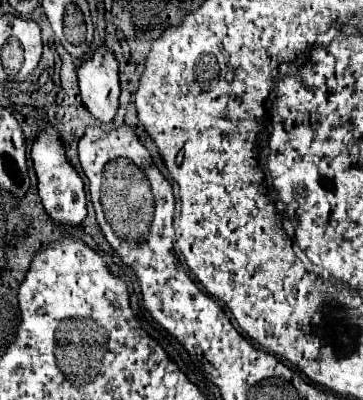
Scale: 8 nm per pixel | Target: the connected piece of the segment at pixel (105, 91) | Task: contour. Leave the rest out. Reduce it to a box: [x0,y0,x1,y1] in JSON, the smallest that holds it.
[77,45,119,121]

